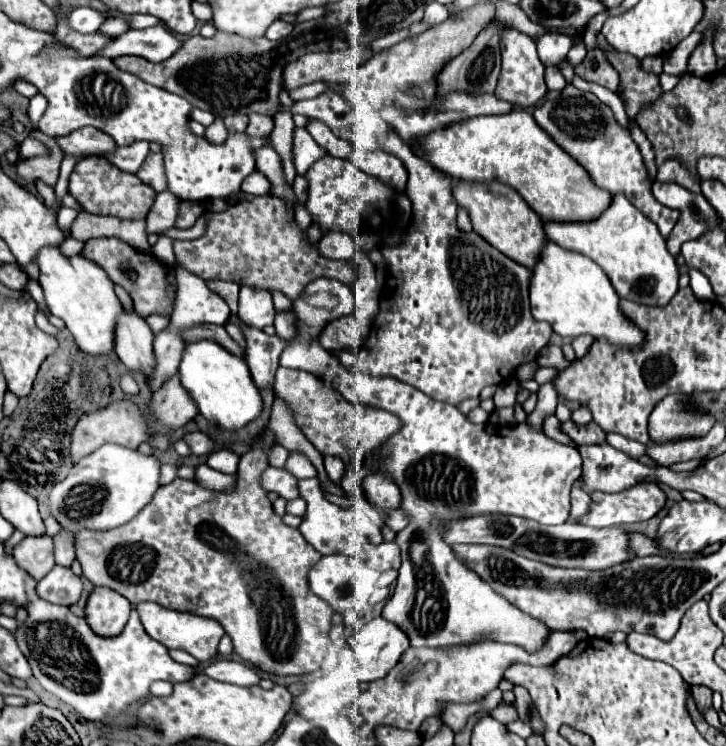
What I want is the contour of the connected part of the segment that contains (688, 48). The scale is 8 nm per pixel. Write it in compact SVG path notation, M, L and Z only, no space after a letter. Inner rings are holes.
M692 33L688 35L688 39L684 39L680 43L680 47L676 47L670 55L664 57L664 73L668 75L682 75L688 71L688 59L692 55L692 51L702 43L704 33Z

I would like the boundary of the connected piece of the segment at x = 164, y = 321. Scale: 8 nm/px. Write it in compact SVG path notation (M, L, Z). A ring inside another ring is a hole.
M150 315L148 319L146 319L146 323L150 325L150 329L152 329L152 333L156 335L156 333L160 333L162 329L165 329L170 321L170 316L165 315Z

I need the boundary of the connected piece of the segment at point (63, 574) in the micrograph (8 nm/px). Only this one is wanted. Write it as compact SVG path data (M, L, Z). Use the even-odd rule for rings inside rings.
M56 565L42 581L36 585L36 593L40 599L46 599L56 605L72 605L80 599L82 581L72 573L70 567Z

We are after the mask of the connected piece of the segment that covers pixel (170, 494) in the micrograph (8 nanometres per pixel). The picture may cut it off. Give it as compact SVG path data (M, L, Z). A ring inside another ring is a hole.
M264 427L258 435L258 443L250 445L240 457L236 483L228 491L208 491L208 487L192 483L192 479L178 477L162 485L148 507L132 521L112 531L80 531L76 535L76 557L82 565L82 575L94 585L104 585L122 593L132 605L156 601L168 609L220 621L224 631L232 637L234 651L266 673L302 675L320 669L330 645L328 633L332 629L334 611L324 599L316 599L316 595L308 591L308 571L322 555L298 529L288 527L282 517L274 513L268 491L264 491L260 483L260 475L270 467L268 453L276 445L274 431Z

